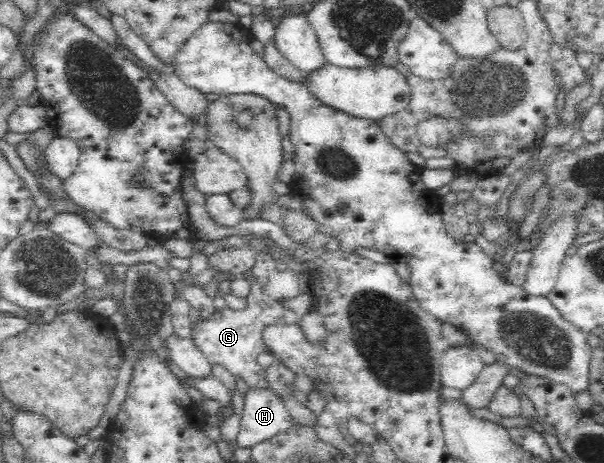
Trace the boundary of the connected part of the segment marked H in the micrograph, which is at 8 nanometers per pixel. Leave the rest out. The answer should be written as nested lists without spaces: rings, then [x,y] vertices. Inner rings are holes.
[[[249,388],[244,406],[237,446],[252,447],[285,434],[295,424],[287,408],[271,389]]]

